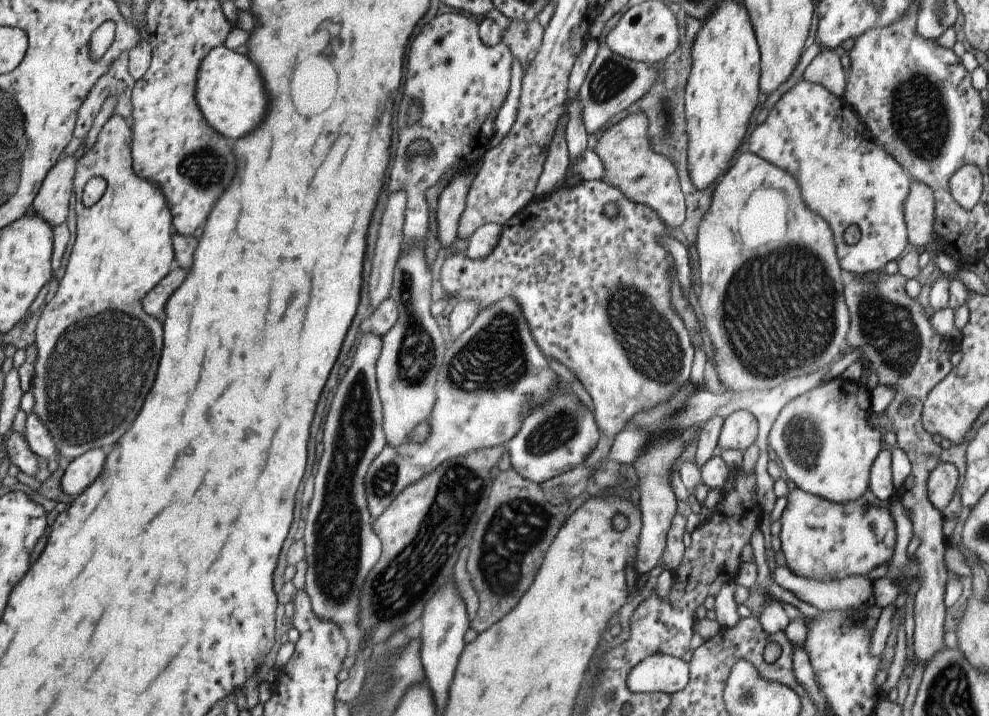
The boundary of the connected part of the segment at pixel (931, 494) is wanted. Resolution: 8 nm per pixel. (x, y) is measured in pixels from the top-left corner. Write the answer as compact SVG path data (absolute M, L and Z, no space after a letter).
M938 461L929 472L926 490L929 503L937 510L943 510L957 488L958 473L953 464Z

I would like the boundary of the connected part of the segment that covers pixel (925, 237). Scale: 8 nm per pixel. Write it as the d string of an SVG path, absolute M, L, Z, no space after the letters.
M912 180L909 194L903 202L903 218L908 242L917 249L929 244L936 237L933 230L934 209L935 200L931 188Z

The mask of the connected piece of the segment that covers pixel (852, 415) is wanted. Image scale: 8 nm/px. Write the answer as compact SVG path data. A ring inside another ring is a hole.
M831 378L787 402L769 430L767 445L775 452L789 481L797 489L835 504L857 500L868 488L868 473L880 452L882 435L867 424L871 413L868 389L857 381Z

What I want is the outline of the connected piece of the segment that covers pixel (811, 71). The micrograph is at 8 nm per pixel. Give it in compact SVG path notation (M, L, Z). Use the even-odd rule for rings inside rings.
M821 49L803 70L802 80L819 84L834 96L842 97L845 90L845 76L839 61L838 51Z

